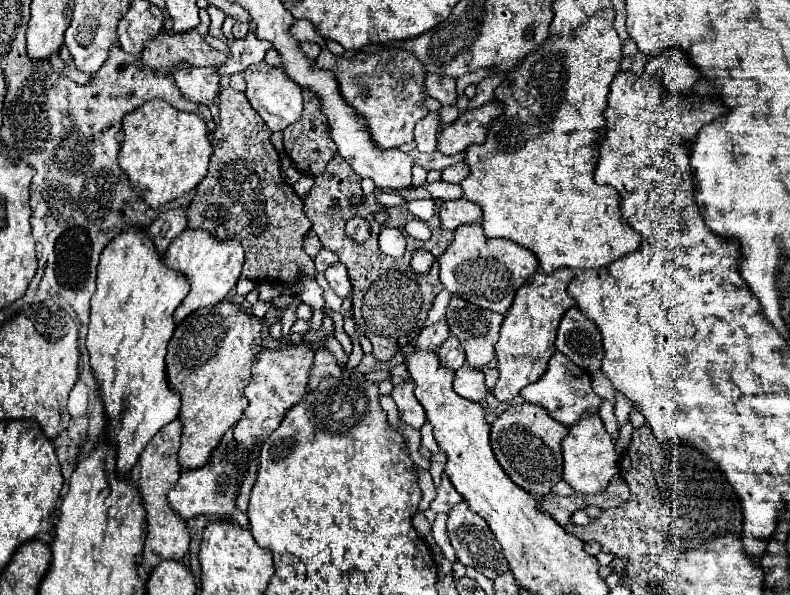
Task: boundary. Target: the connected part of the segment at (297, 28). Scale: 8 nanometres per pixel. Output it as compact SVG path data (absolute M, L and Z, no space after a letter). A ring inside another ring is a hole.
M295 20L291 26L291 36L299 42L311 40L321 46L321 54L315 60L315 68L325 68L335 74L343 100L351 108L355 108L357 116L365 120L371 140L377 148L389 150L413 142L413 128L421 118L429 114L429 110L423 104L425 98L423 66L409 52L403 52L399 48L385 48L375 54L357 52L351 58L333 56L327 50L325 40L315 32L309 20Z

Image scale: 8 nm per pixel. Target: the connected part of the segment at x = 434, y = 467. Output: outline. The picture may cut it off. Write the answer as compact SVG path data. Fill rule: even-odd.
M439 452L439 454L431 456L431 468L429 468L435 486L441 482L441 474L443 474L443 470L445 470L445 468L443 468L443 452Z

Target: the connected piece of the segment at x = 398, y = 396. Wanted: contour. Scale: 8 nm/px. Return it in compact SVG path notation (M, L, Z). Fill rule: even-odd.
M411 382L397 384L397 386L393 388L393 392L391 392L391 398L393 398L395 404L397 404L399 420L401 420L405 426L411 426L411 428L419 430L419 428L425 424L425 416L423 416L423 406L421 406L419 400L415 398L413 390L415 390L415 384L411 384Z

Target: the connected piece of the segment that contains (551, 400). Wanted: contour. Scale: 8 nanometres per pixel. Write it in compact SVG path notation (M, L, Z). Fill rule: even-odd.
M555 352L549 360L549 368L547 372L533 384L525 386L519 396L525 400L525 402L531 402L531 404L539 404L547 410L547 414L551 418L555 418L557 422L565 424L565 426L575 426L587 412L591 414L597 414L599 412L599 406L603 404L603 398L597 396L591 388L591 378L587 374L587 370L579 368L577 364L573 364L567 356L563 356L561 352Z

